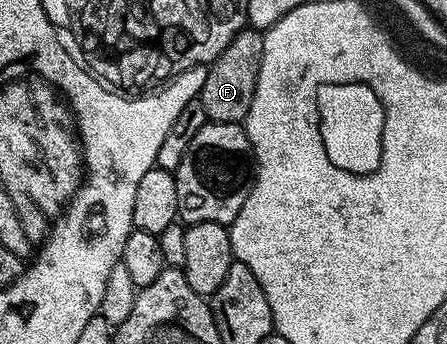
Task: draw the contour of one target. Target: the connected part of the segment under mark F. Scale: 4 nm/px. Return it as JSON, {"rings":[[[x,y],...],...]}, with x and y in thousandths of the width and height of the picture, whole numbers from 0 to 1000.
{"rings":[[[557,76],[544,81],[517,105],[510,134],[501,134],[492,160],[461,198],[465,227],[456,227],[447,288],[463,352],[483,360],[541,360],[548,352],[573,273],[573,238],[591,157],[586,108],[588,96],[579,84]]]}

